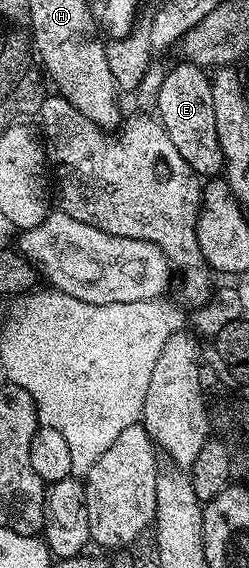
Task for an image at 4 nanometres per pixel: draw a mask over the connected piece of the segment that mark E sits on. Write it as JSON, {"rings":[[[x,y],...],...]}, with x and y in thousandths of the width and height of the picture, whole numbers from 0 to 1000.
{"rings":[[[715,109],[635,155],[631,210],[651,213],[675,243],[691,243],[691,257],[723,264],[723,278],[739,278],[739,285],[811,313],[871,312],[900,296],[884,250],[867,243],[847,146],[831,121],[799,113]]]}

